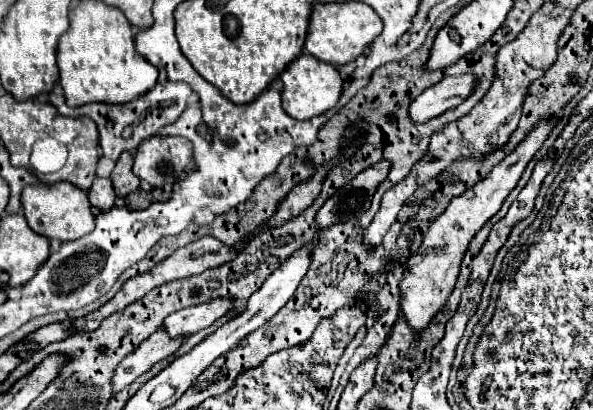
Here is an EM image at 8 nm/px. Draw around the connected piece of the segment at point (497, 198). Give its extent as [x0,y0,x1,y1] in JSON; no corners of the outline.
[399,119,555,335]

